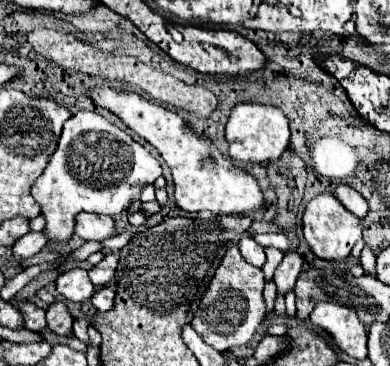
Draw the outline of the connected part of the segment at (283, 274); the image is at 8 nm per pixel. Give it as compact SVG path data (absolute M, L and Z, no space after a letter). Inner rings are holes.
M297 252L285 254L285 258L283 258L283 262L277 266L275 278L273 278L273 282L275 282L275 286L277 286L277 294L285 296L287 292L293 290L295 280L297 280L297 276L299 276L299 272L301 272L301 264L303 264L303 258L301 258Z

